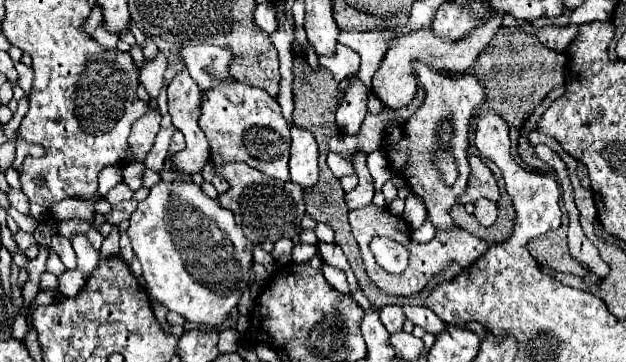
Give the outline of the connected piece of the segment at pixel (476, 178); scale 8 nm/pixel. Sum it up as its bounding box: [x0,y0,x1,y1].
[457,156,501,204]

